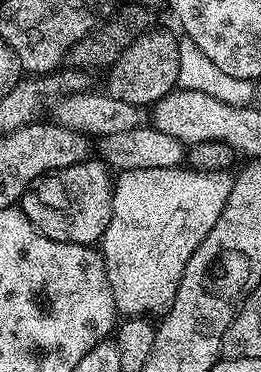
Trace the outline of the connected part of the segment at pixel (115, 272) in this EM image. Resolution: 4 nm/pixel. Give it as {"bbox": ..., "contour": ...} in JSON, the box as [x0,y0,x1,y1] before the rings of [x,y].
{"bbox":[99,165,235,317],"contour":[[[182,165],[172,167],[171,169],[131,169],[130,171],[120,172],[120,174],[116,176],[113,185],[111,221],[99,241],[99,250],[105,262],[107,281],[111,285],[111,293],[115,297],[115,305],[122,316],[153,317],[158,313],[164,312],[169,304],[173,302],[175,293],[179,289],[179,281],[183,277],[183,269],[187,269],[187,261],[191,261],[191,253],[195,253],[195,249],[199,249],[199,245],[203,245],[203,237],[207,237],[207,233],[211,233],[211,229],[215,229],[215,221],[219,221],[219,217],[227,205],[227,199],[231,197],[235,179],[232,174],[230,176],[229,174],[230,172],[228,170],[199,171]]]}

